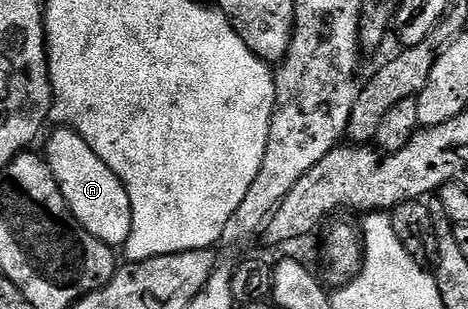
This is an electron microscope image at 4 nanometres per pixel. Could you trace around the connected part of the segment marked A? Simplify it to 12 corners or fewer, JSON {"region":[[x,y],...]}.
{"region":[[71,128],[44,159],[70,213],[96,238],[124,246],[128,190]]}

